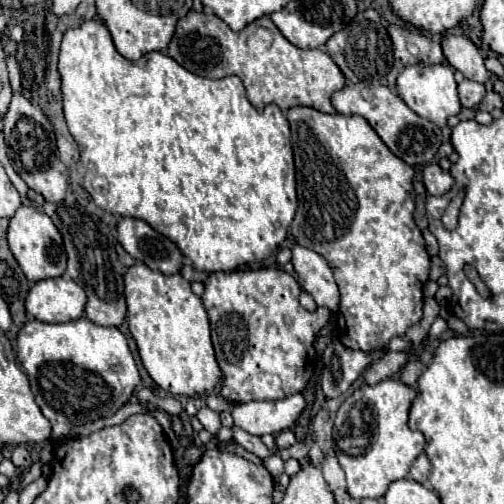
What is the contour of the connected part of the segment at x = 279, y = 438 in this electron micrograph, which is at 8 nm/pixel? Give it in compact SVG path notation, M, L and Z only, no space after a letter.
M282 431L276 435L276 449L286 449L297 442L295 434L292 431Z

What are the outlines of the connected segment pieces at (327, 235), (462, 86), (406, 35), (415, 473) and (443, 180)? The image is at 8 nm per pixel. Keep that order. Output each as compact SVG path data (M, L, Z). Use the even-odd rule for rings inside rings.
M292 107L286 111L286 119L292 129L298 185L298 211L290 233L298 245L322 255L334 273L340 289L336 331L342 345L362 353L386 351L392 337L404 337L412 325L420 323L422 289L430 271L424 237L412 219L414 171L386 149L382 139L360 115L326 115L312 107Z
M464 79L462 83L458 83L458 95L460 95L462 107L474 107L484 97L484 85L470 81L470 79Z
M390 23L388 35L394 47L394 59L402 65L412 65L414 61L426 63L442 63L444 55L438 39L430 39L422 35L416 27L406 23Z
M420 453L418 459L412 463L410 467L410 477L422 485L426 485L426 479L428 479L428 473L430 473L430 461L426 457L426 453Z
M430 163L428 167L424 167L422 181L424 181L424 187L426 187L428 195L442 195L454 183L452 177L450 177L450 173L444 171L444 169L440 169L438 163Z

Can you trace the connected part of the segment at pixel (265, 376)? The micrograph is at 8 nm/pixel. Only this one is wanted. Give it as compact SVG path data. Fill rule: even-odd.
M256 269L256 271L234 271L234 273L210 273L204 283L204 307L208 311L212 327L212 343L218 365L224 373L220 395L236 403L248 401L276 401L288 395L300 393L314 373L314 339L328 321L330 311L320 307L308 313L298 303L300 285L284 269Z

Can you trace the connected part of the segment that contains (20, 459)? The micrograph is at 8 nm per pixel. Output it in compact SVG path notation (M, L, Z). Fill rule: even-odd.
M22 445L14 447L14 451L12 451L12 463L16 467L20 467L20 469L24 469L24 467L30 465L30 453L26 451L26 447L22 447Z

